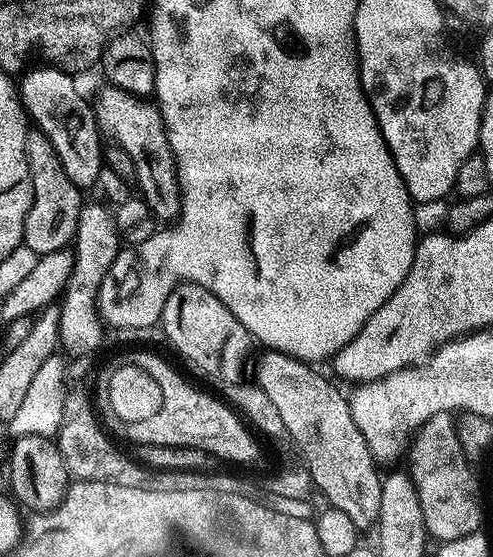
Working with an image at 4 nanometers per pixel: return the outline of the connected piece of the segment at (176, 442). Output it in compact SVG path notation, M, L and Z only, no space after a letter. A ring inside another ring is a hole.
M139 348L131 351L123 362L126 366L143 368L143 372L147 372L147 376L153 377L155 384L159 384L159 392L163 392L163 405L155 416L150 416L148 420L124 423L127 441L134 442L138 448L170 446L176 450L201 450L214 459L226 458L229 462L249 462L256 456L254 435L237 411L218 395L217 399L215 395L192 386L160 353L156 358L149 358L149 348Z

